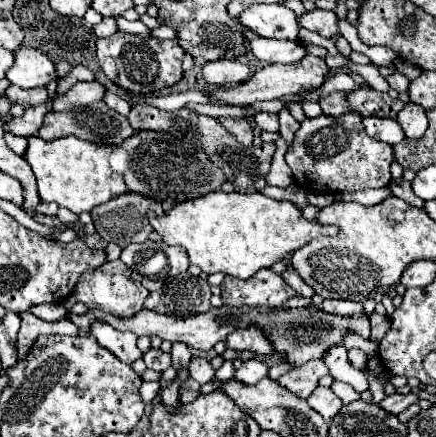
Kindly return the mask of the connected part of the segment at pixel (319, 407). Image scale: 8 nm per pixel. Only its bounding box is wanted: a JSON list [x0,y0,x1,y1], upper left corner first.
[308,386,342,420]

